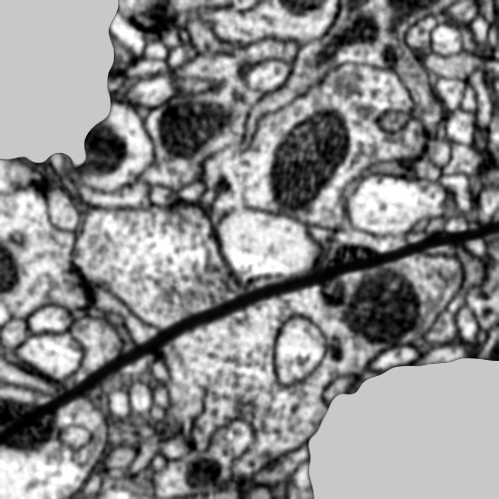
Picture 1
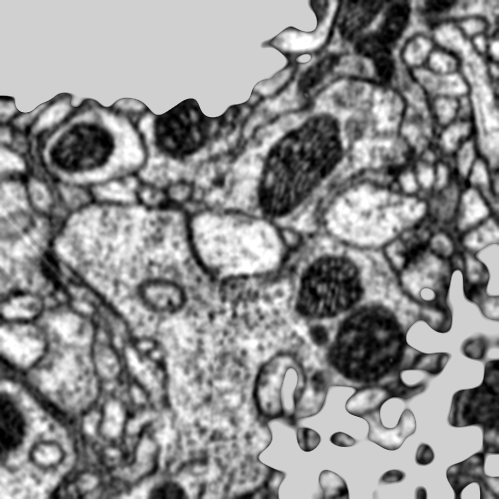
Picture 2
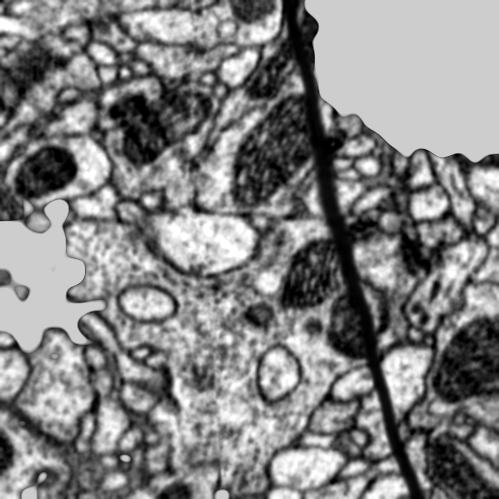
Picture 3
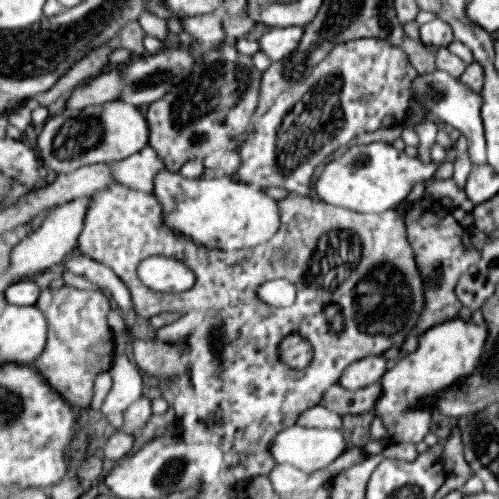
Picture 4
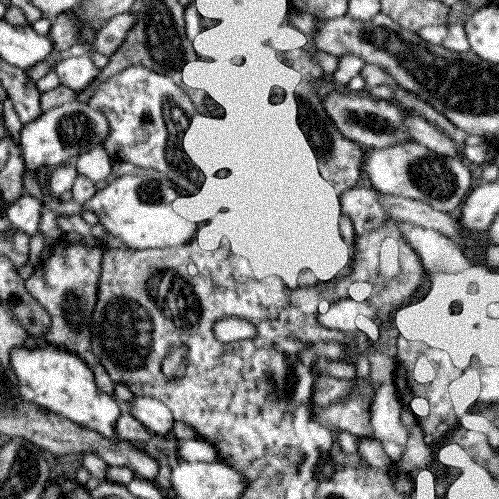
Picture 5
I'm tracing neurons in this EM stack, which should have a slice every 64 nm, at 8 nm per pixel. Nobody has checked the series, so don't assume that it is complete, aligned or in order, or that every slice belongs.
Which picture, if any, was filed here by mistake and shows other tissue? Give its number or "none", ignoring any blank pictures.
none

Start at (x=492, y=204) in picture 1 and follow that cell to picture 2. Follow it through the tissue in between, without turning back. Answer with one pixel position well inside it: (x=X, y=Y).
(x=473, y=211)

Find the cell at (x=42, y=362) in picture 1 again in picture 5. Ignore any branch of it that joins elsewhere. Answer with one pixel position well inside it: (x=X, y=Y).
(x=493, y=376)

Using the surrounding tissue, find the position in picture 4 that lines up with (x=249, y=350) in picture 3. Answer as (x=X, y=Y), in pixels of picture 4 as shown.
(x=266, y=328)

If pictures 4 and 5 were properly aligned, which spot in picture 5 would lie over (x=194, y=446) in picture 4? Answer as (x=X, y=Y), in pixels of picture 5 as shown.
(x=313, y=482)

